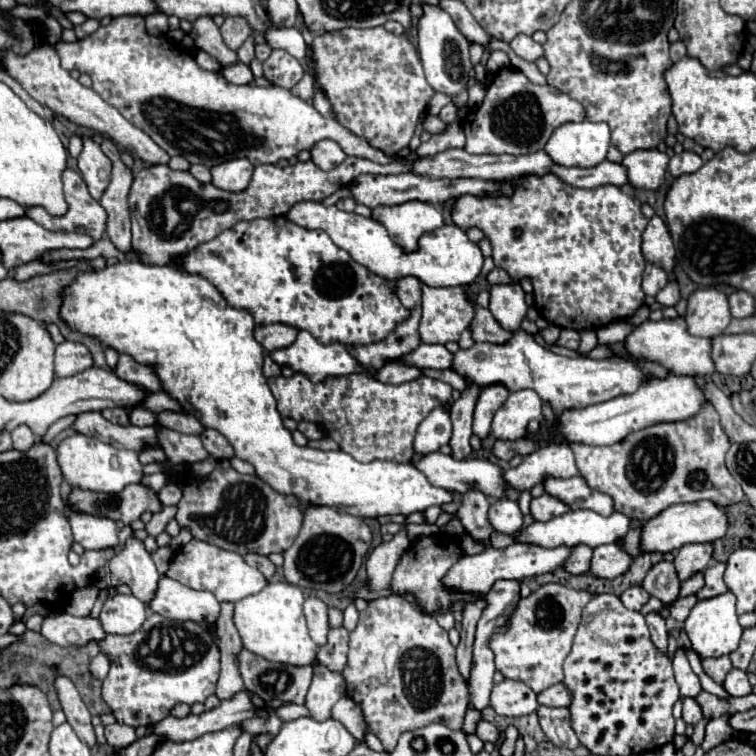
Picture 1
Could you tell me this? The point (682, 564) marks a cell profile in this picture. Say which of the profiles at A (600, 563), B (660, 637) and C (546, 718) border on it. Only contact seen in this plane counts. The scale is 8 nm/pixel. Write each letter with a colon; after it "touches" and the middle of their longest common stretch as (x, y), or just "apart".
A: apart
B: apart
C: apart

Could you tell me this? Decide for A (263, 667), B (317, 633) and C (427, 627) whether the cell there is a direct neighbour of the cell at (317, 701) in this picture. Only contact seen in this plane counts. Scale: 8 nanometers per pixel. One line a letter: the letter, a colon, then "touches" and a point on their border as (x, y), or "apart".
A: touches (309, 685)
B: apart
C: touches (344, 682)

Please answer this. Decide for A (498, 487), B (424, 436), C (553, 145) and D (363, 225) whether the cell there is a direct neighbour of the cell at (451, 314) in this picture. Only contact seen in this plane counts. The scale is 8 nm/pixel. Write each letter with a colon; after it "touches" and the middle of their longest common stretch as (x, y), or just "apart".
A: apart
B: apart
C: apart
D: touches (444, 286)

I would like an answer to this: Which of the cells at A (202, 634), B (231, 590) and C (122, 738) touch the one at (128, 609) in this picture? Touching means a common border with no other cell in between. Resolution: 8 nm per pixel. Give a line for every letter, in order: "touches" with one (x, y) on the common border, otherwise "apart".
A: touches (130, 633)
B: apart
C: apart

